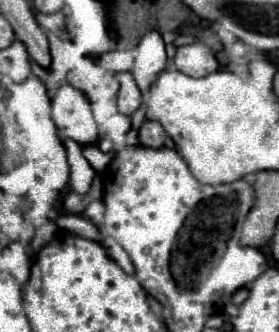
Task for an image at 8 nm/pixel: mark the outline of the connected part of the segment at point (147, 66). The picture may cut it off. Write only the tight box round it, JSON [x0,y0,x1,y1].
[130,32,166,98]

